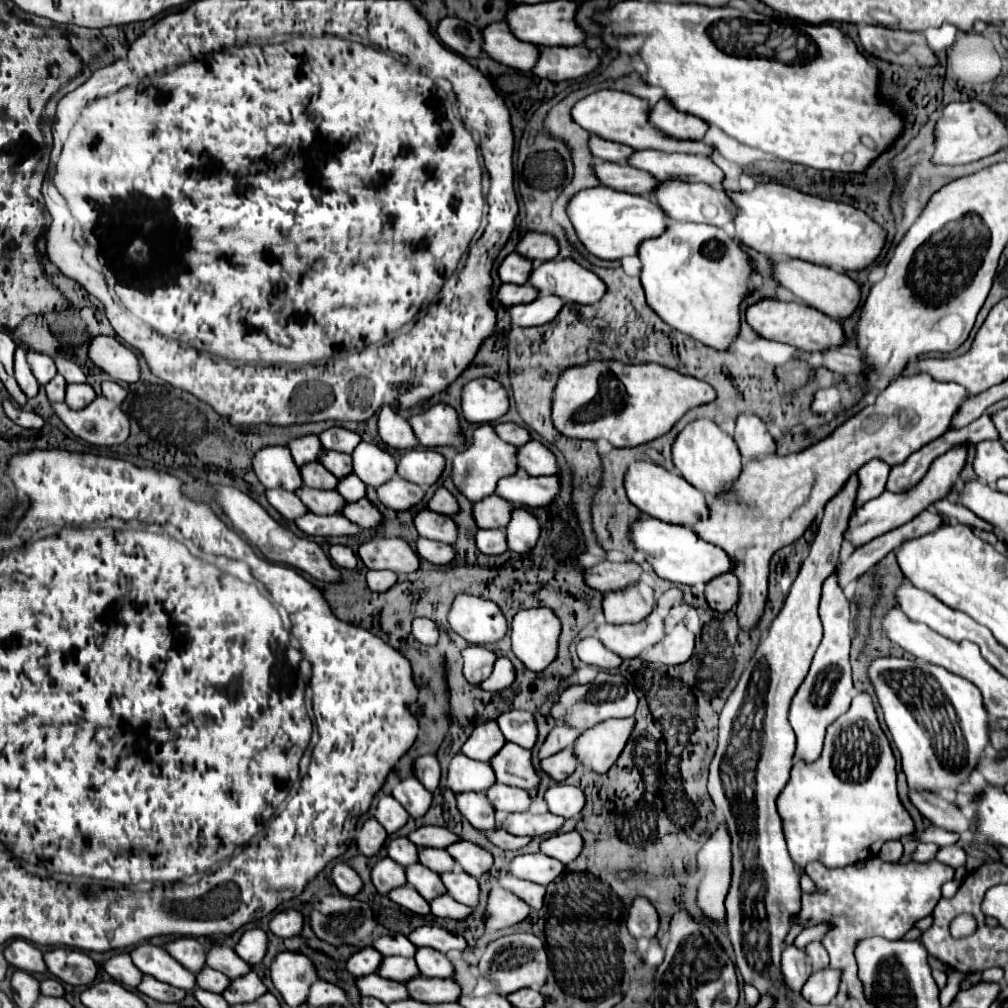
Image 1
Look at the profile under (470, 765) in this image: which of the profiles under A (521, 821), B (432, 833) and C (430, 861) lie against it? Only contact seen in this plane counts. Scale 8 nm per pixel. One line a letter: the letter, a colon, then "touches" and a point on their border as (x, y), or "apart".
A: apart
B: apart
C: apart

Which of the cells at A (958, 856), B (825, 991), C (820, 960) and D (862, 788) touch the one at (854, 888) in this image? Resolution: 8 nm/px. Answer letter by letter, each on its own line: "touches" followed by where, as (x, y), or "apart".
A: touches (944, 863)
B: touches (840, 970)
C: touches (826, 950)
D: touches (828, 867)

